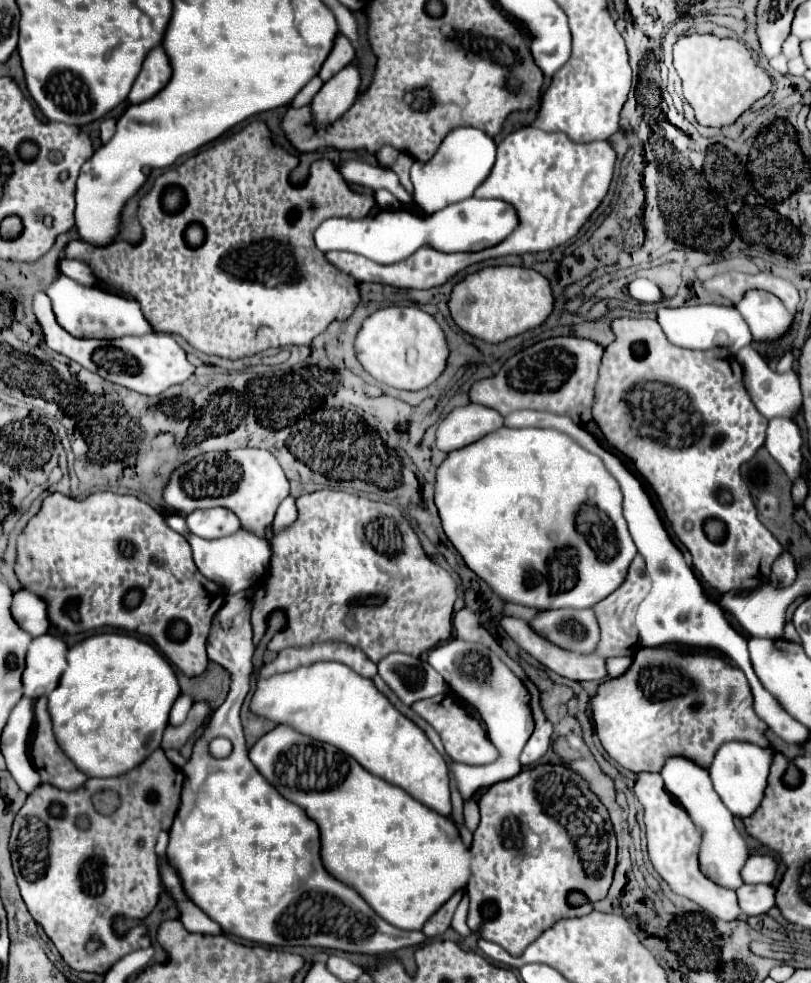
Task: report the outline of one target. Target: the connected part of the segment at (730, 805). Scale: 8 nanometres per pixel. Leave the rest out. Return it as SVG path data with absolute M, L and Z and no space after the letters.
M729 741L729 743L721 745L721 749L717 751L717 755L709 767L709 775L711 775L713 787L719 793L721 801L727 805L727 809L733 815L749 817L759 807L775 753L777 751L773 747L759 747L759 745L753 745L747 741Z

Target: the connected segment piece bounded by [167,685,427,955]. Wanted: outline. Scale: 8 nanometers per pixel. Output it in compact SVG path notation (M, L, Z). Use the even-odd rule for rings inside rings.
M230 685L230 690L229 690L229 693L228 693L228 695L227 695L227 699L225 699L225 703L223 703L223 705L221 705L221 707L219 707L219 709L217 709L217 711L215 711L215 713L213 713L213 717L211 717L211 721L209 721L209 723L207 723L207 727L205 727L205 731L203 731L203 735L201 735L201 737L199 737L199 739L197 739L197 741L195 741L195 745L193 745L193 755L191 755L191 759L189 759L189 761L187 761L187 763L185 763L185 767L181 767L181 771L183 771L183 773L185 773L185 779L187 779L187 781L185 781L185 789L189 789L189 791L193 791L193 795L195 795L195 803L193 803L193 807L191 807L191 811L189 811L189 813L185 813L185 815L177 815L177 817L175 817L175 821L173 821L173 825L171 825L171 829L169 829L169 847L167 847L167 855L171 855L171 863L175 863L175 871L179 871L179 879L183 879L183 891L187 891L187 895L189 895L189 899L191 899L191 901L193 901L193 903L195 903L195 905L199 905L199 909L201 909L201 911L203 911L203 913L207 913L207 915L209 915L209 917L211 917L211 919L213 919L213 921L217 921L217 923L219 923L219 925L221 925L221 929L223 929L223 931L225 931L225 933L229 933L229 935L235 935L235 937L241 937L241 939L247 939L247 941L253 941L253 943L259 943L259 945L281 945L281 947L283 947L283 945L311 945L311 947L323 947L323 949L341 949L341 951L351 951L351 953L367 953L367 955L385 955L385 953L393 953L393 951L397 951L397 949L401 949L401 947L409 947L409 945L421 945L421 943L425 943L425 939L427 939L427 937L425 937L425 933L423 933L423 931L401 931L401 929L397 929L397 927L393 927L393 925L389 925L389 923L387 923L387 921L383 921L383 919L381 919L381 917L379 917L379 915L377 915L377 913L375 913L375 911L373 911L373 909L371 909L371 907L369 907L369 905L367 905L367 903L365 903L365 901L363 901L363 899L361 899L361 895L359 895L359 893L355 893L355 891L353 891L353 889L351 889L351 887L347 887L347 885L343 885L343 883L341 883L341 881L337 881L337 879L333 879L333 877L331 877L331 875L329 875L329 873L327 873L327 871L325 871L325 869L323 869L323 865L321 865L321 857L319 857L319 829L317 829L317 823L315 823L315 821L313 821L313 819L309 819L309 817L307 817L307 815L305 815L305 811L303 811L303 809L301 809L301 807L297 807L297 805L295 805L295 803L291 803L291 801L287 801L287 799L283 799L283 797L281 797L281 795L279 795L279 793L277 793L277 791L275 791L275 789L273 789L273 787L271 787L271 785L269 785L269 783L267 783L267 781L265 781L265 779L263 779L263 775L261 775L261 773L259 773L259 771L257 771L257 769L255 769L255 765L253 765L253 763L251 763L251 761L249 761L249 757L247 757L247 751L245 751L245 739L243 739L243 731L241 731L241 719L240 719L240 710L241 710L241 707L242 707L242 704L243 704L243 701L244 701L244 699L245 699L245 697L246 697L246 695L247 695L247 694L248 694L248 692L249 692L249 691L231 691L231 685ZM215 737L227 737L227 739L231 739L231 743L233 743L233 753L231 753L231 755L229 755L229 757L225 757L225 759L215 759L215 757L213 757L213 755L211 755L211 753L209 753L209 741L211 741L211 739L215 739Z

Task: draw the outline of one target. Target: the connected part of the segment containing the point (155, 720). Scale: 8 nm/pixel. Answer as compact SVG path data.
M101 633L83 639L67 651L67 669L59 679L59 687L51 691L47 709L57 743L79 771L87 777L117 777L143 763L161 745L163 729L179 691L171 665L149 643L121 633Z

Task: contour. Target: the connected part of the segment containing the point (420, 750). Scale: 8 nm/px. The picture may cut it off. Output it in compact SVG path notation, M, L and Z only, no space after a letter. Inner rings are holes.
M317 661L307 667L297 667L295 671L275 673L265 679L259 677L249 709L265 719L275 721L277 725L293 727L299 733L311 735L319 741L327 741L339 747L341 751L357 759L367 771L405 789L413 799L435 809L439 815L451 813L449 775L447 775L447 763L443 761L443 757L435 751L435 747L431 747L431 741L423 735L419 727L415 727L415 723L411 723L405 715L395 711L395 707L391 707L387 697L379 693L379 689L371 683L371 679L357 675L347 665L335 663L335 661Z

